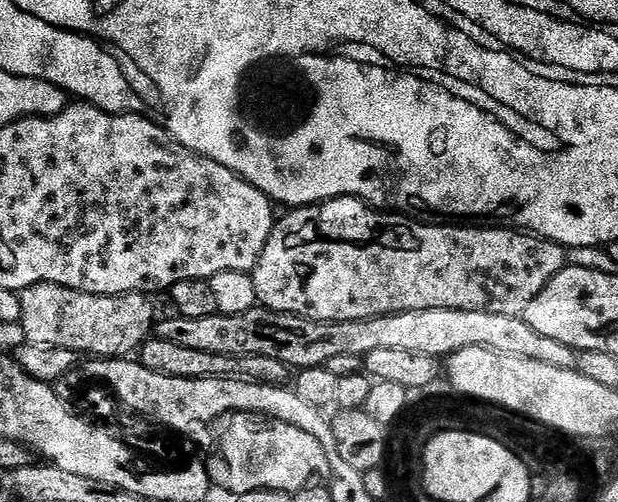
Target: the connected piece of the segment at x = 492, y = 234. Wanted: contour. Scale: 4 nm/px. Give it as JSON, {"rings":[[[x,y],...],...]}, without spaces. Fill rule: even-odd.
{"rings":[[[298,207],[287,212],[288,216],[284,220],[277,222],[273,226],[270,237],[266,241],[266,249],[262,249],[262,257],[258,261],[258,265],[250,273],[252,280],[254,281],[254,289],[256,290],[256,301],[259,306],[268,307],[272,311],[281,311],[282,313],[294,313],[295,315],[301,315],[307,319],[317,319],[318,321],[358,321],[359,319],[373,319],[379,315],[393,315],[399,311],[421,311],[422,309],[470,309],[471,311],[485,311],[486,313],[506,313],[507,315],[519,315],[523,316],[526,305],[530,305],[530,301],[534,301],[534,297],[538,297],[538,293],[542,293],[542,289],[545,285],[557,275],[562,268],[566,265],[566,251],[565,248],[561,247],[560,244],[550,241],[549,239],[542,239],[538,235],[533,235],[531,233],[525,233],[520,229],[509,229],[504,225],[486,225],[480,231],[436,231],[436,227],[416,227],[416,223],[404,223],[400,219],[391,219],[391,221],[386,221],[383,223],[380,219],[371,220],[370,226],[368,227],[368,236],[366,237],[366,242],[361,243],[357,241],[352,243],[352,239],[346,239],[346,233],[344,232],[344,227],[336,225],[338,227],[332,228],[332,223],[334,224],[333,216],[329,213],[314,213],[313,211],[308,211],[305,207]]]}

